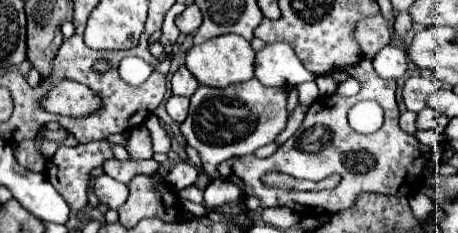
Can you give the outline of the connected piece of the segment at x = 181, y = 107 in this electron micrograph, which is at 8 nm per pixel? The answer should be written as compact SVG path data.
M172 95L172 97L166 101L166 111L168 111L168 115L170 115L174 121L182 123L182 121L186 119L186 115L188 115L188 99L186 99L186 97L176 97L176 95Z

